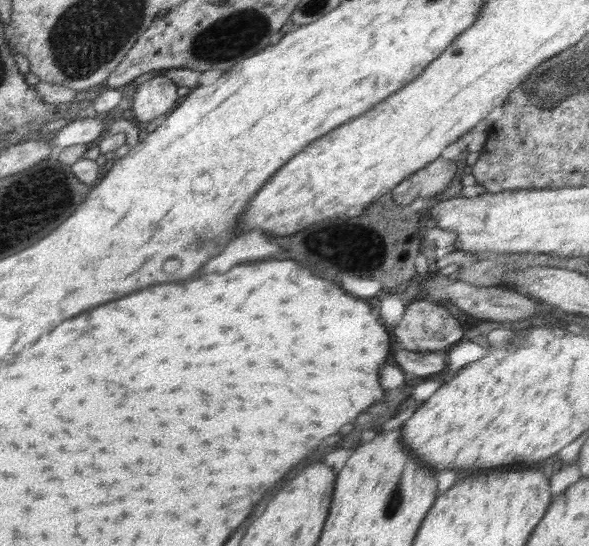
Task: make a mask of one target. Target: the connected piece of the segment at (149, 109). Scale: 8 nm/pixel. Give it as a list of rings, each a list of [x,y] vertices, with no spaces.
[[[155,75],[138,86],[132,110],[139,121],[148,121],[168,114],[177,105],[177,85],[168,77]]]

